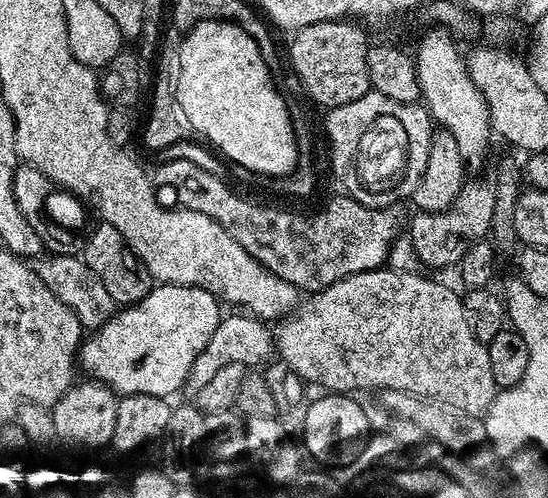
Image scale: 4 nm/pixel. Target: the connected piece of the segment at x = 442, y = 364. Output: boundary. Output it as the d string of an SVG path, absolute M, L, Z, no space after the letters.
M382 267L344 277L331 283L326 289L318 289L312 295L306 296L309 297L306 301L304 298L293 312L285 314L272 326L271 332L275 338L275 349L280 360L288 363L291 371L298 373L310 386L322 385L322 390L325 391L349 395L357 391L353 389L377 389L376 391L399 389L420 397L427 397L431 401L442 401L451 407L459 407L461 413L484 414L499 392L495 375L491 375L491 359L486 342L475 339L465 314L462 294L460 292L457 294L455 290L448 289L447 286L440 285L429 277L420 277L419 274L420 272L406 271L401 267Z

